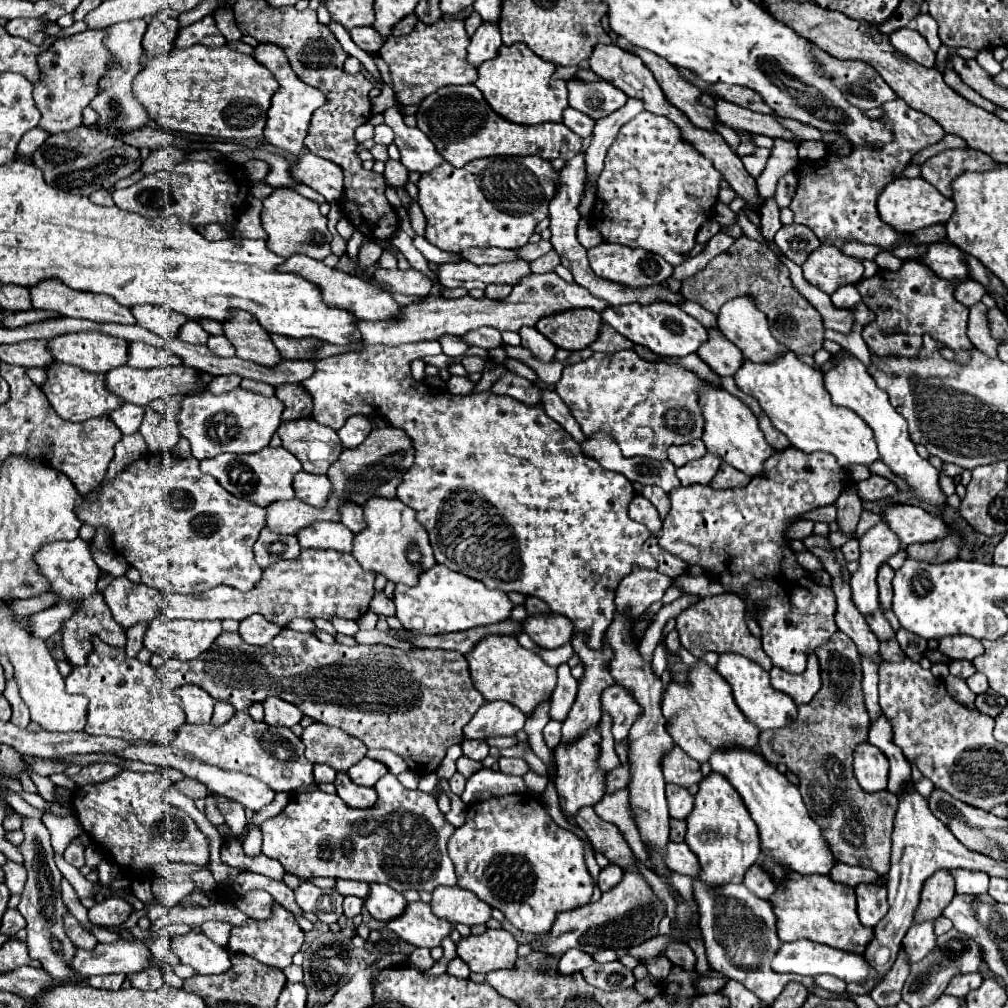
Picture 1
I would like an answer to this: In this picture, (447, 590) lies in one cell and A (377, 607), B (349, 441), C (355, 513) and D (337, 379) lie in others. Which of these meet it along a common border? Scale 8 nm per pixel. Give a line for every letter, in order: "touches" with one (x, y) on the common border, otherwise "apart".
A: touches (395, 607)
B: apart
C: apart
D: touches (472, 578)

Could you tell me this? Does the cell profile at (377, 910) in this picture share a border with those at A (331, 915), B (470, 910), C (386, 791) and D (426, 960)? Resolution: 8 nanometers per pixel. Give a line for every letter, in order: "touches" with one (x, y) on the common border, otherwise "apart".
A: apart
B: apart
C: touches (388, 886)
D: apart

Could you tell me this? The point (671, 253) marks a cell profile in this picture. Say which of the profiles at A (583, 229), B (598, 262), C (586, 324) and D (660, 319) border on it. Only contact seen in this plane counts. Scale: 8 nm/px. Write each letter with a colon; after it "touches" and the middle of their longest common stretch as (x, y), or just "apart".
A: touches (596, 229)
B: touches (643, 249)
C: apart
D: apart

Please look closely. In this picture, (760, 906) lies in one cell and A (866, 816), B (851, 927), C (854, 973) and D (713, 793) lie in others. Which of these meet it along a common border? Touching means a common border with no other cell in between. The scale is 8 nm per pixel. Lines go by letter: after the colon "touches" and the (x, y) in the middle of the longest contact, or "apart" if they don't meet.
A: apart
B: touches (775, 920)
C: touches (774, 957)
D: touches (717, 886)

